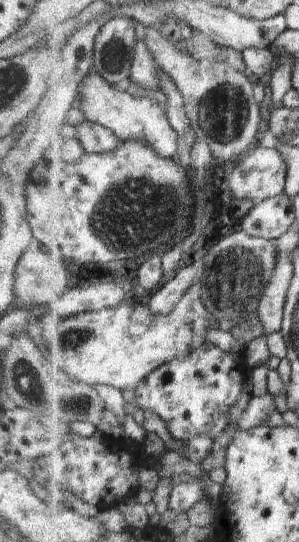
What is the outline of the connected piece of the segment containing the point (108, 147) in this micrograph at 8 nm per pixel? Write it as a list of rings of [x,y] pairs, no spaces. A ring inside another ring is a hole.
[[[80,116],[75,118],[75,123],[79,131],[78,139],[88,153],[113,153],[123,143],[123,139],[109,127],[88,120],[85,122]]]

